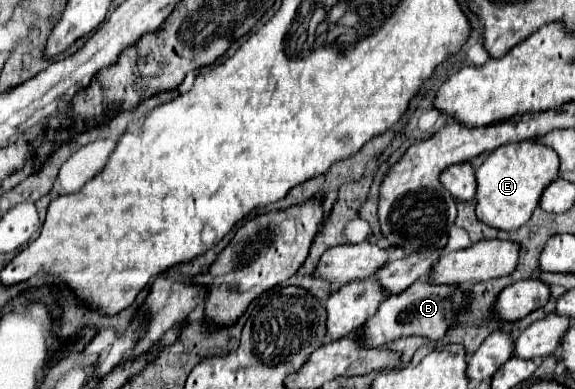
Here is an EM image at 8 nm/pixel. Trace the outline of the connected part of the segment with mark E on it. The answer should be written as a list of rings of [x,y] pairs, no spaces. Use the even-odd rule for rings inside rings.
[[[537,141],[497,147],[475,171],[477,219],[481,223],[489,223],[489,227],[503,231],[519,229],[527,223],[527,219],[531,219],[531,213],[539,205],[539,195],[543,193],[543,189],[557,179],[557,169],[559,157],[555,157],[555,151],[545,145],[539,145]]]

